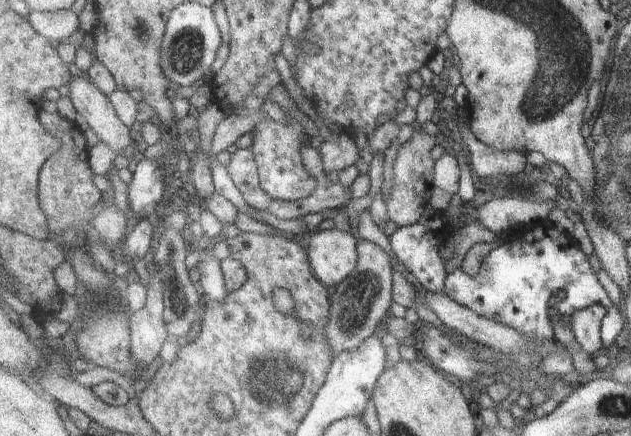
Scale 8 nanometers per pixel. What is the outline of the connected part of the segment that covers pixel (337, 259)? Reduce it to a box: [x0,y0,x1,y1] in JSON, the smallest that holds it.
[308,228,359,290]

